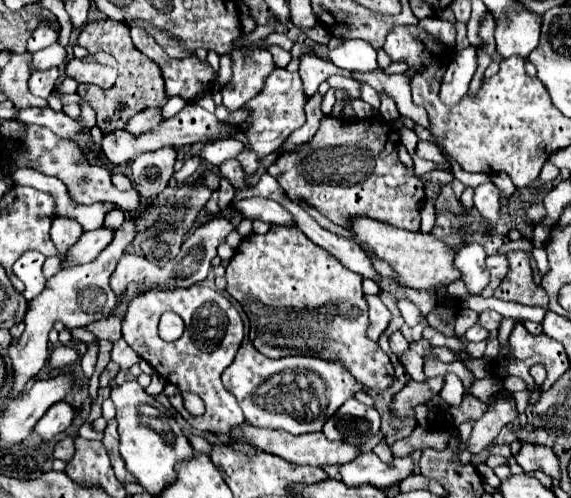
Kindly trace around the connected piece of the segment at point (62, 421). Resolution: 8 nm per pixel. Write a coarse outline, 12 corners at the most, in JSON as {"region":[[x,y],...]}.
{"region":[[61,400],[45,412],[35,432],[43,442],[65,432],[73,408]]}

